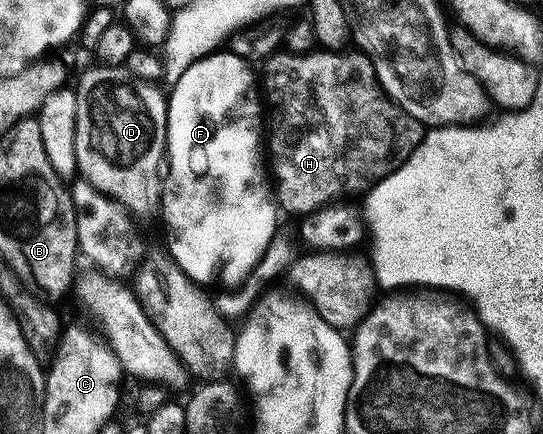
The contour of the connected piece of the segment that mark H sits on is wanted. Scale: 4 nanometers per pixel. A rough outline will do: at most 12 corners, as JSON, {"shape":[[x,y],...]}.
{"shape":[[367,55],[264,59],[277,204],[364,195],[426,127]]}

